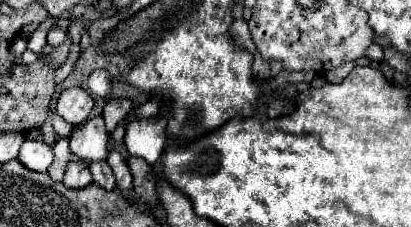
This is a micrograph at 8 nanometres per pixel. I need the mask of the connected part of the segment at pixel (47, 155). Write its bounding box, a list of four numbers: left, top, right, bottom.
[19,139,53,171]

